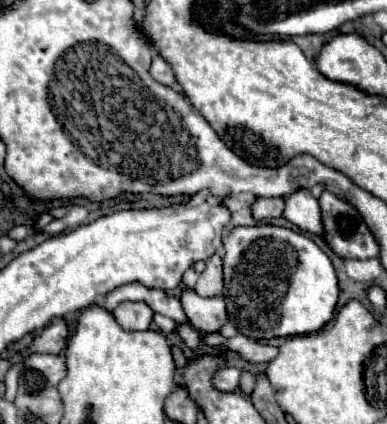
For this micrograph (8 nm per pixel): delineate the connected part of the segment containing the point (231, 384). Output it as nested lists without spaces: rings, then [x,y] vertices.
[[[219,367],[217,373],[213,375],[211,383],[213,383],[213,389],[217,391],[225,391],[225,393],[233,393],[237,391],[237,385],[239,385],[239,375],[241,371],[237,367]]]

